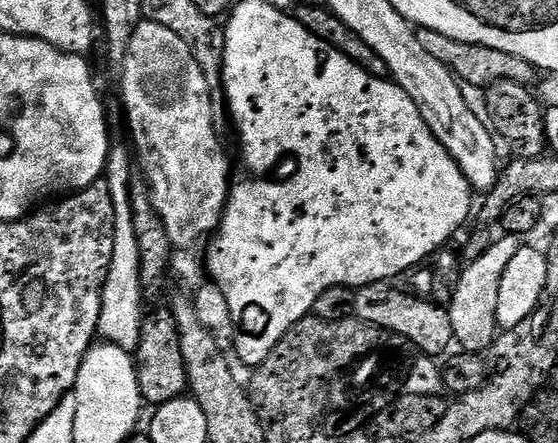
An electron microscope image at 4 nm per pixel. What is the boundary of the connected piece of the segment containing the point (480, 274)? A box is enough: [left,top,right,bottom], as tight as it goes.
[449,234,524,354]

